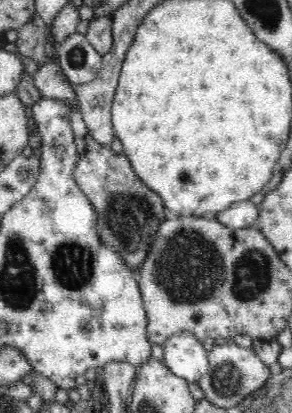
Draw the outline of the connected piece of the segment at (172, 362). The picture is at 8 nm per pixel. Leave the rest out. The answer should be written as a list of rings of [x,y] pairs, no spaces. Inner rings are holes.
[[[191,333],[173,334],[164,342],[163,365],[178,378],[186,382],[197,382],[206,374],[209,366],[209,353],[204,345]]]

